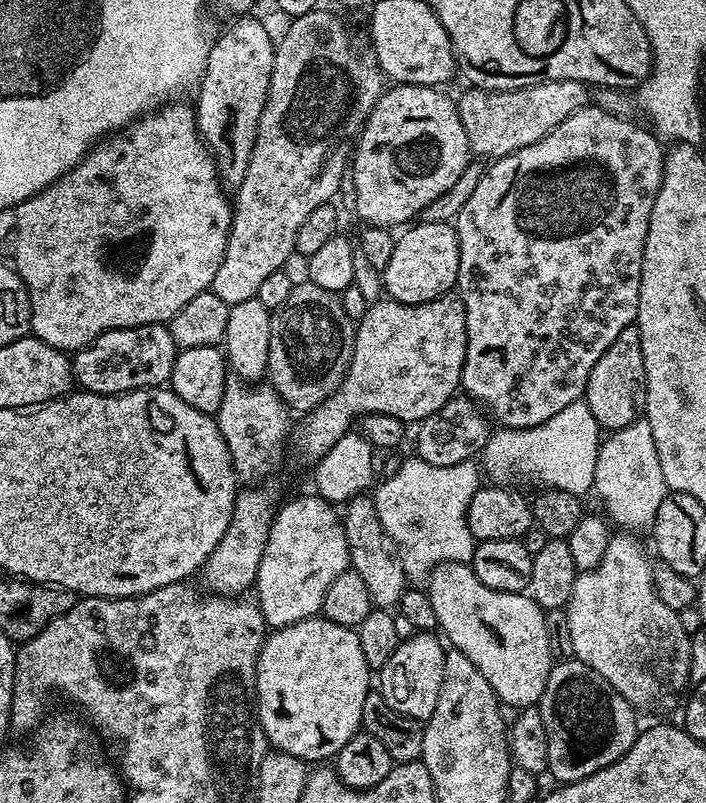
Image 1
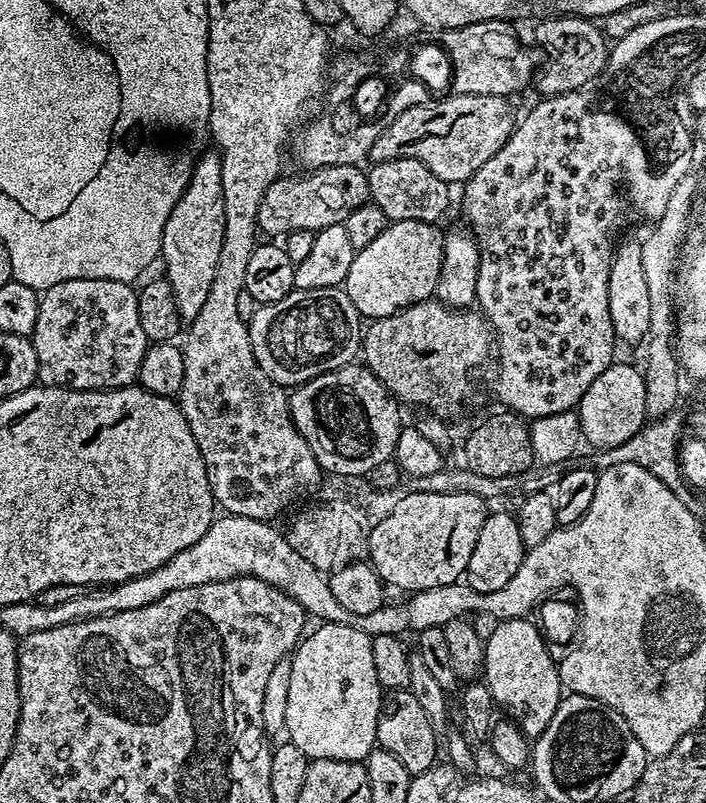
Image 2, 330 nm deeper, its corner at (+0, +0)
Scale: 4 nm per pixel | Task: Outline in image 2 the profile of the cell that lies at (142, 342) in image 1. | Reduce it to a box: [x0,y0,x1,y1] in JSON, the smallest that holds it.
[31,278,150,392]

